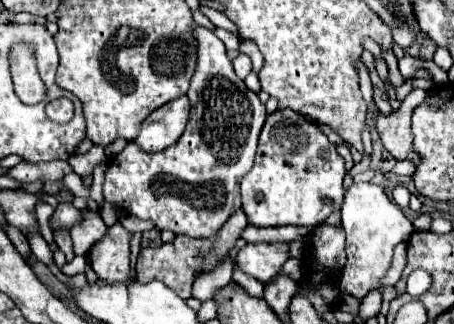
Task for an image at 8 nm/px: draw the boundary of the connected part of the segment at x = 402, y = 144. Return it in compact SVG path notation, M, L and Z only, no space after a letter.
M414 88L404 100L400 110L392 112L390 116L378 114L376 130L380 132L384 148L396 158L396 160L412 160L418 164L418 154L412 148L412 130L410 130L410 116L418 104L426 100L428 90Z

